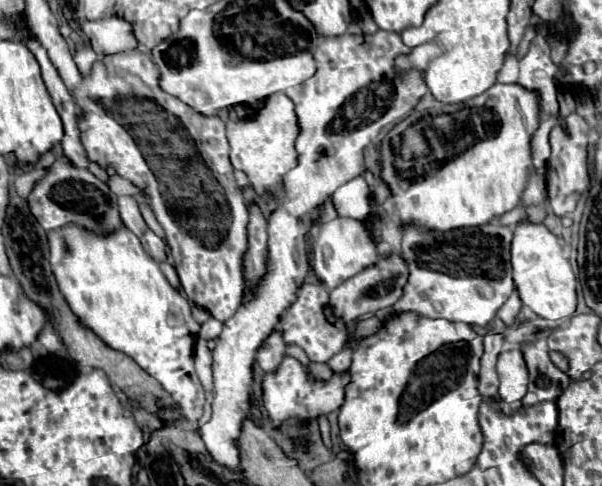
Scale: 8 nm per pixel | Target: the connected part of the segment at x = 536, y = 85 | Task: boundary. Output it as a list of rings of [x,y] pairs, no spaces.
[[[537,34],[535,40],[531,42],[529,52],[519,60],[517,84],[539,92],[541,106],[549,114],[559,112],[557,86],[553,82],[555,74],[557,74],[557,66],[553,64],[553,60],[549,56],[549,44],[545,42],[545,38],[541,34]]]

